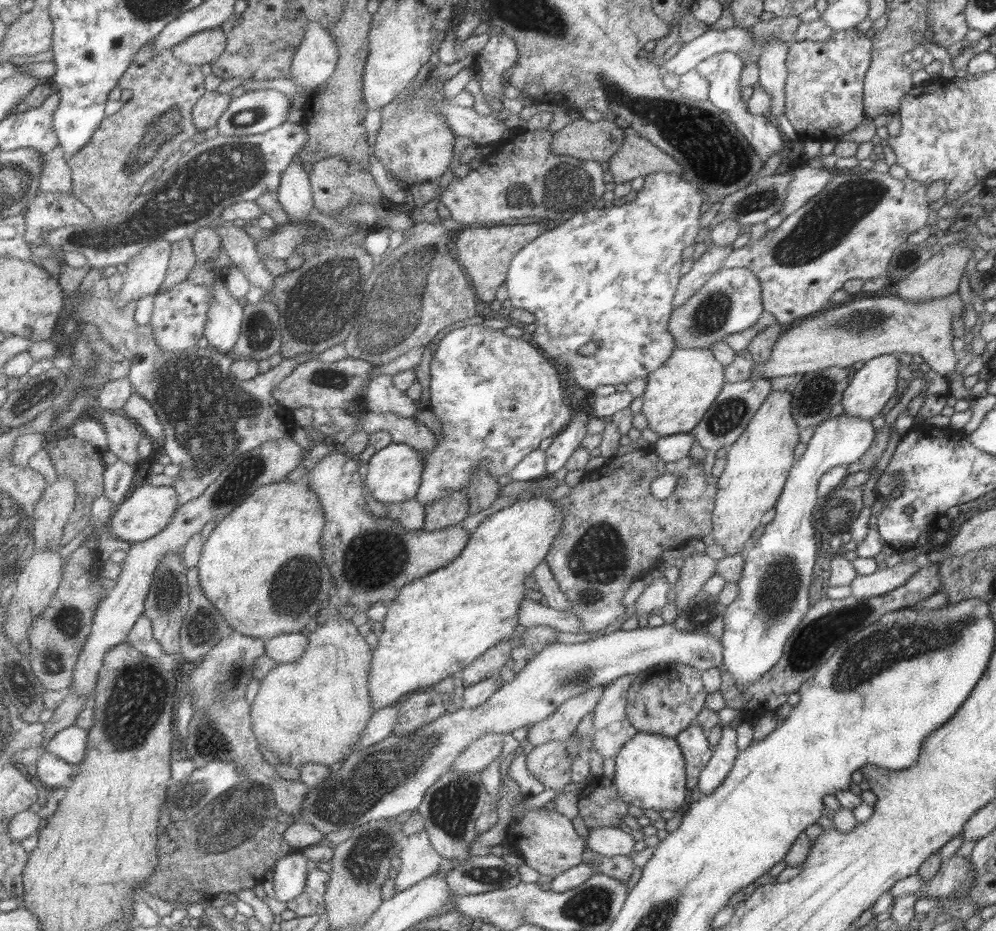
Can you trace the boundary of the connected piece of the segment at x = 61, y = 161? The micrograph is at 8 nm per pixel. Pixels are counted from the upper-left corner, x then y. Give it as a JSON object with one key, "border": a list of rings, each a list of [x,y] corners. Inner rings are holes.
{"border":[[[61,145],[44,158],[40,177],[40,193],[63,192],[73,194],[72,169]]]}

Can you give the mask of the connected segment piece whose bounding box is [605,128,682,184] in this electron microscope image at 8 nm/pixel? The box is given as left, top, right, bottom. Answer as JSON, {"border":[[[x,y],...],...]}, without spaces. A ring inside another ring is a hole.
{"border":[[[627,128],[623,132],[626,133],[626,139],[622,148],[605,164],[613,177],[613,183],[630,182],[637,176],[645,177],[659,171],[680,175],[681,166],[671,156],[658,150],[635,130]]]}

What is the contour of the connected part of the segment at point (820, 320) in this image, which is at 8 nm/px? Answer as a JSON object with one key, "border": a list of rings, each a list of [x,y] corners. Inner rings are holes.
{"border":[[[862,291],[848,294],[841,306],[821,311],[818,316],[796,320],[786,329],[783,329],[771,349],[769,359],[759,367],[759,372],[766,379],[799,373],[804,375],[806,372],[818,371],[831,366],[851,369],[851,365],[854,362],[859,362],[859,360],[865,362],[875,358],[875,356],[891,353],[909,353],[910,355],[918,354],[929,364],[929,368],[933,372],[950,378],[958,361],[958,357],[953,354],[951,319],[961,313],[963,308],[963,302],[956,292],[943,296],[941,299],[937,298],[923,303],[903,301],[897,296],[871,297],[870,292]]]}

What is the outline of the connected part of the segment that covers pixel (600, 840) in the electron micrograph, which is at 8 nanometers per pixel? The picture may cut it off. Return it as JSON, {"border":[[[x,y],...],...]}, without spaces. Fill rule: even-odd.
{"border":[[[599,826],[588,831],[586,844],[589,850],[601,856],[612,857],[617,854],[630,855],[635,840],[631,833],[624,832],[619,827]]]}

